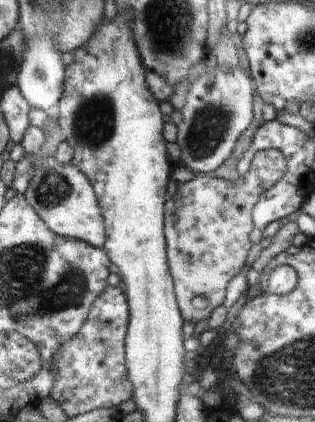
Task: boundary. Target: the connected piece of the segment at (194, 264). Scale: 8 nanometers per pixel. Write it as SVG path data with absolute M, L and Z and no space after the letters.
M276 148L259 151L250 164L250 171L231 183L210 174L196 174L195 179L179 184L177 193L166 203L166 238L170 274L174 278L174 293L185 321L203 321L224 303L229 281L247 269L247 257L255 249L251 233L255 233L254 207L259 197L267 193L287 173L286 158Z

